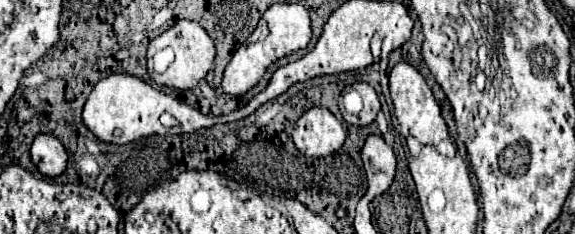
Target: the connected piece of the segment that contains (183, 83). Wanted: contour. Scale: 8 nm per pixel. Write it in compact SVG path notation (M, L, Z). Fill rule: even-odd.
M176 21L168 31L164 31L160 37L156 37L150 47L148 47L148 73L150 77L158 83L158 85L168 85L168 87L174 87L178 91L188 91L188 89L194 89L200 85L202 79L206 79L208 71L212 69L214 65L214 59L216 59L216 47L214 47L214 41L212 37L206 33L204 27L200 27L196 21ZM162 47L172 47L176 57L174 61L168 65L168 69L164 73L156 73L154 71L154 63L152 63L152 57L158 49Z

